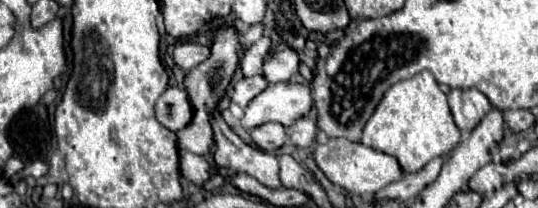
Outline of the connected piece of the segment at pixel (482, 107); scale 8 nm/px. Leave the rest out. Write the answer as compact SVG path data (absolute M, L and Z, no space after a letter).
M453 89L449 95L451 97L459 95L459 105L455 105L455 101L451 99L451 113L455 117L455 125L463 133L473 131L477 123L481 121L481 117L487 115L487 111L491 109L489 99L483 93L479 93L477 89L465 89L465 91Z

